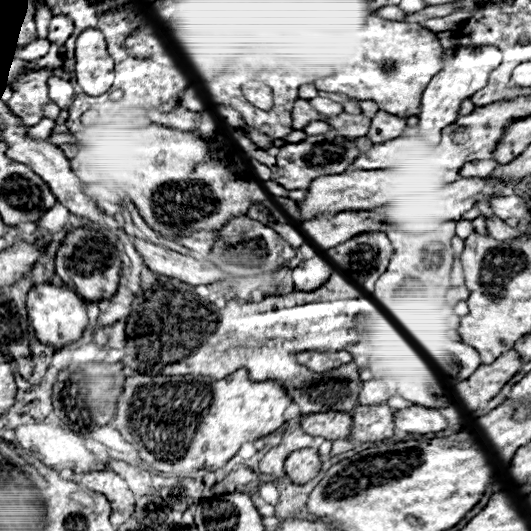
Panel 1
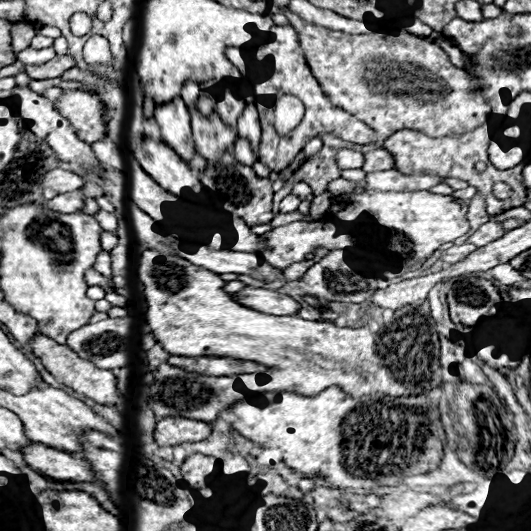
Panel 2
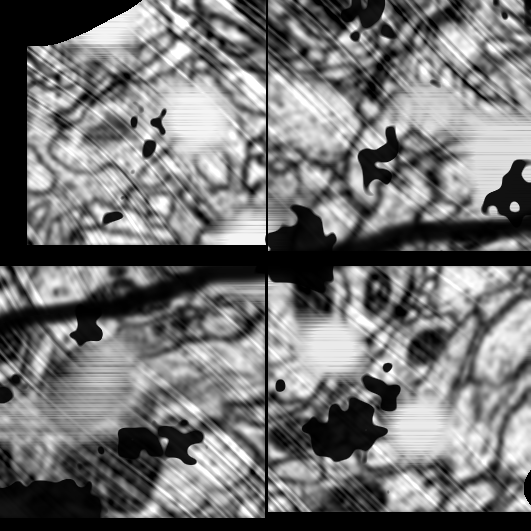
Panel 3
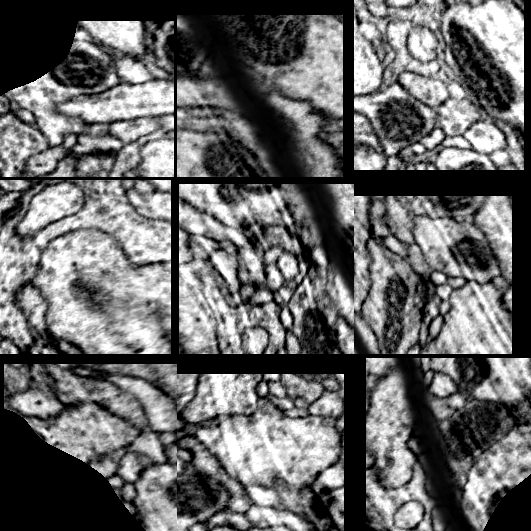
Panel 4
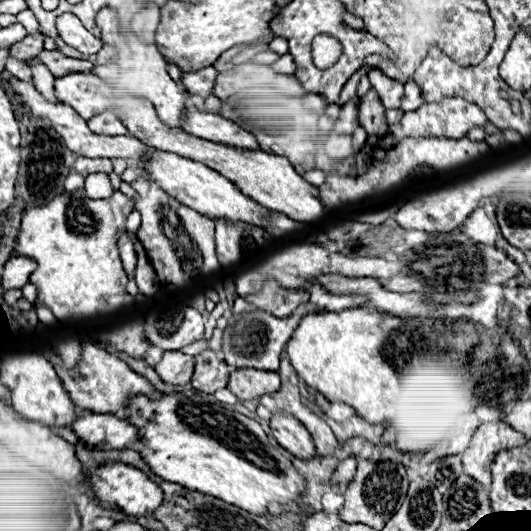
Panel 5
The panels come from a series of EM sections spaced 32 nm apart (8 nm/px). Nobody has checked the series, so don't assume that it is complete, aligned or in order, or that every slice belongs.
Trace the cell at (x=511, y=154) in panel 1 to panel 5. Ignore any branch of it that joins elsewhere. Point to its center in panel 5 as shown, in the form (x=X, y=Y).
(x=88, y=94)

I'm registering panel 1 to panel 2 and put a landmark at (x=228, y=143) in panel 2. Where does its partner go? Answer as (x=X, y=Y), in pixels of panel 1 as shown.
(x=332, y=123)

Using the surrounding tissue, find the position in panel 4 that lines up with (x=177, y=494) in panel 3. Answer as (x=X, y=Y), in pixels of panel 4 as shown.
(x=328, y=33)

